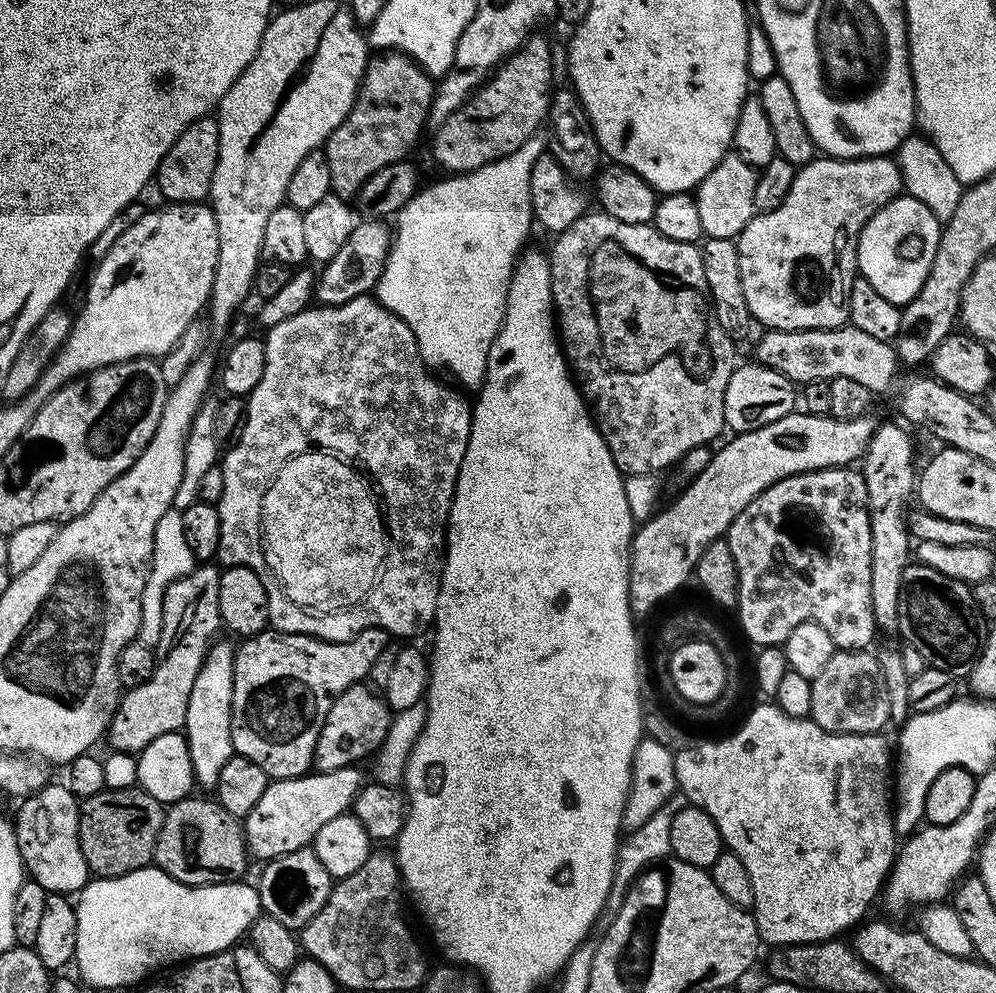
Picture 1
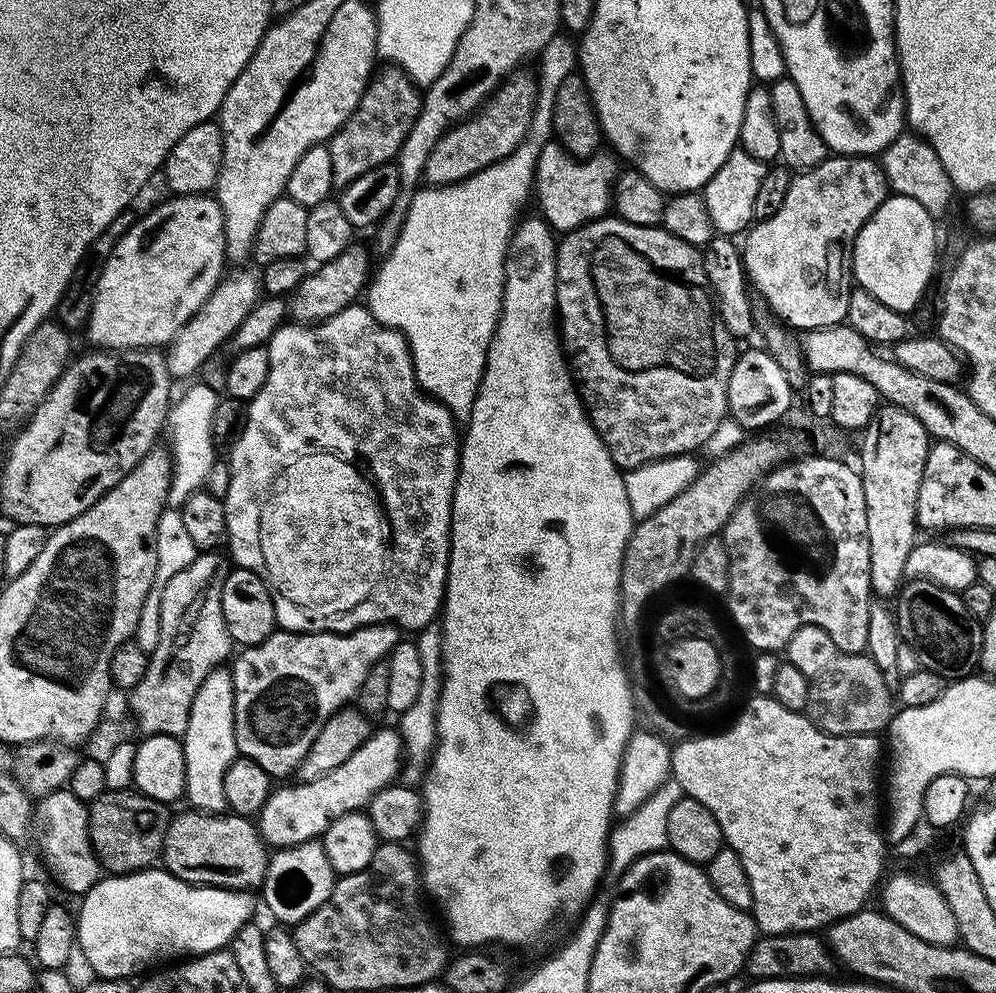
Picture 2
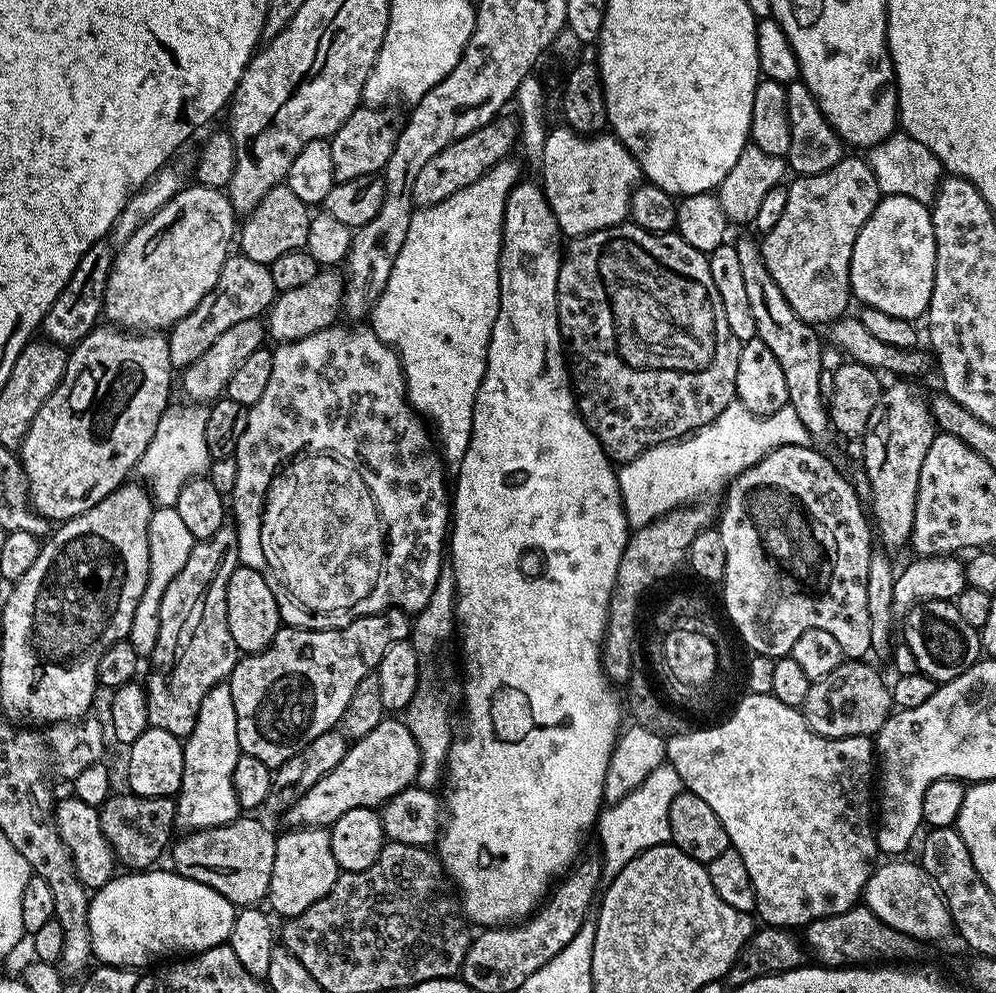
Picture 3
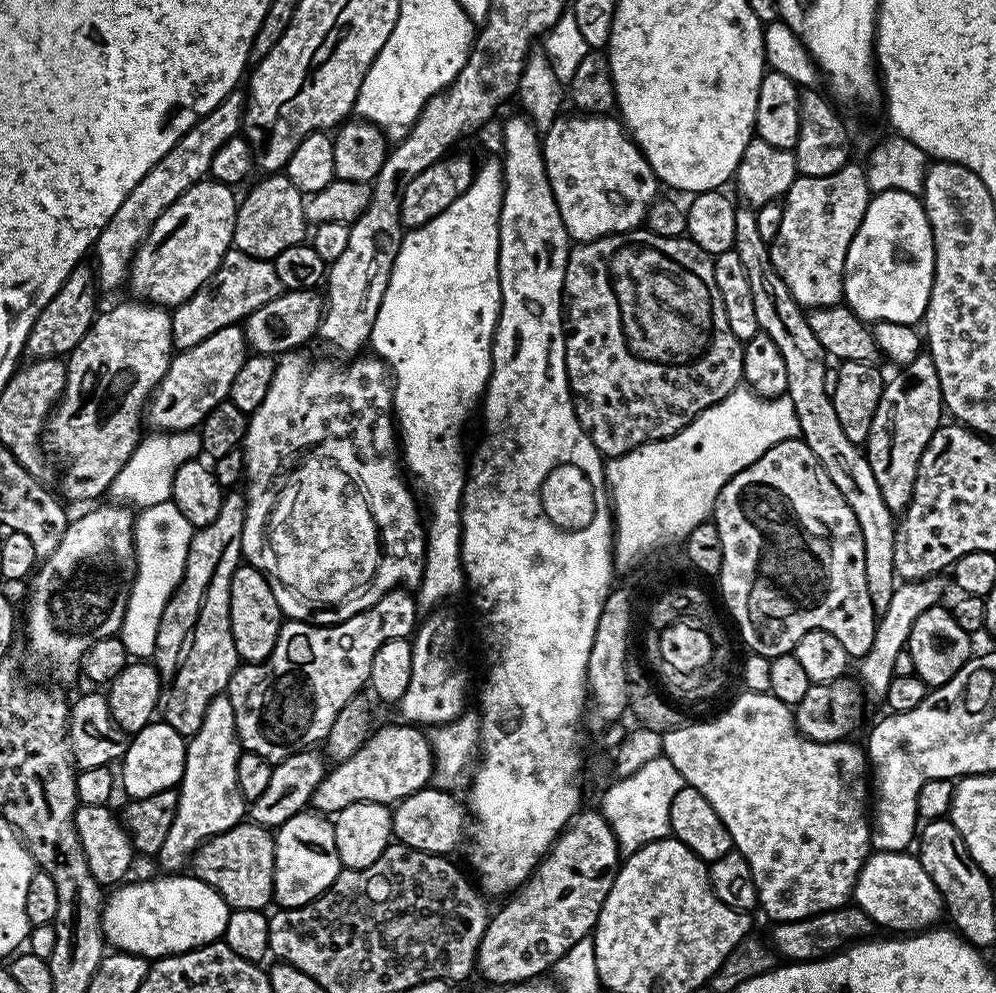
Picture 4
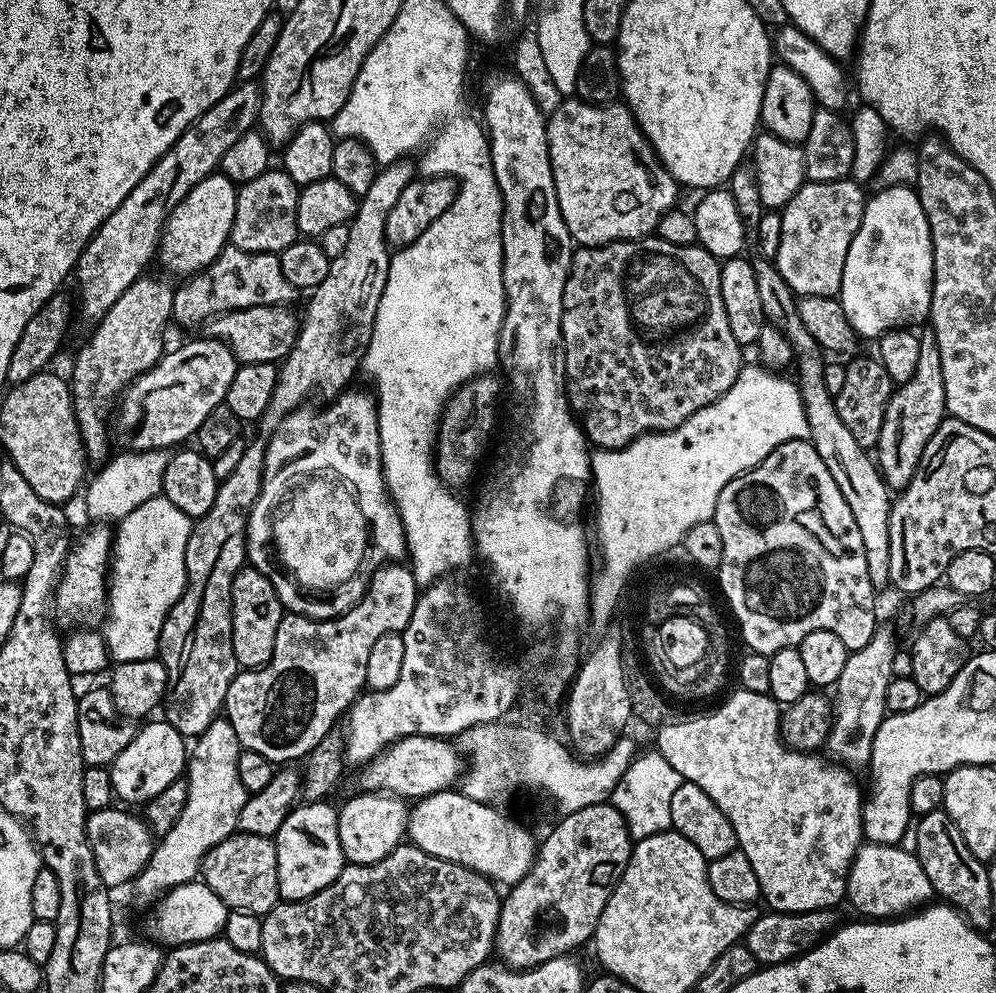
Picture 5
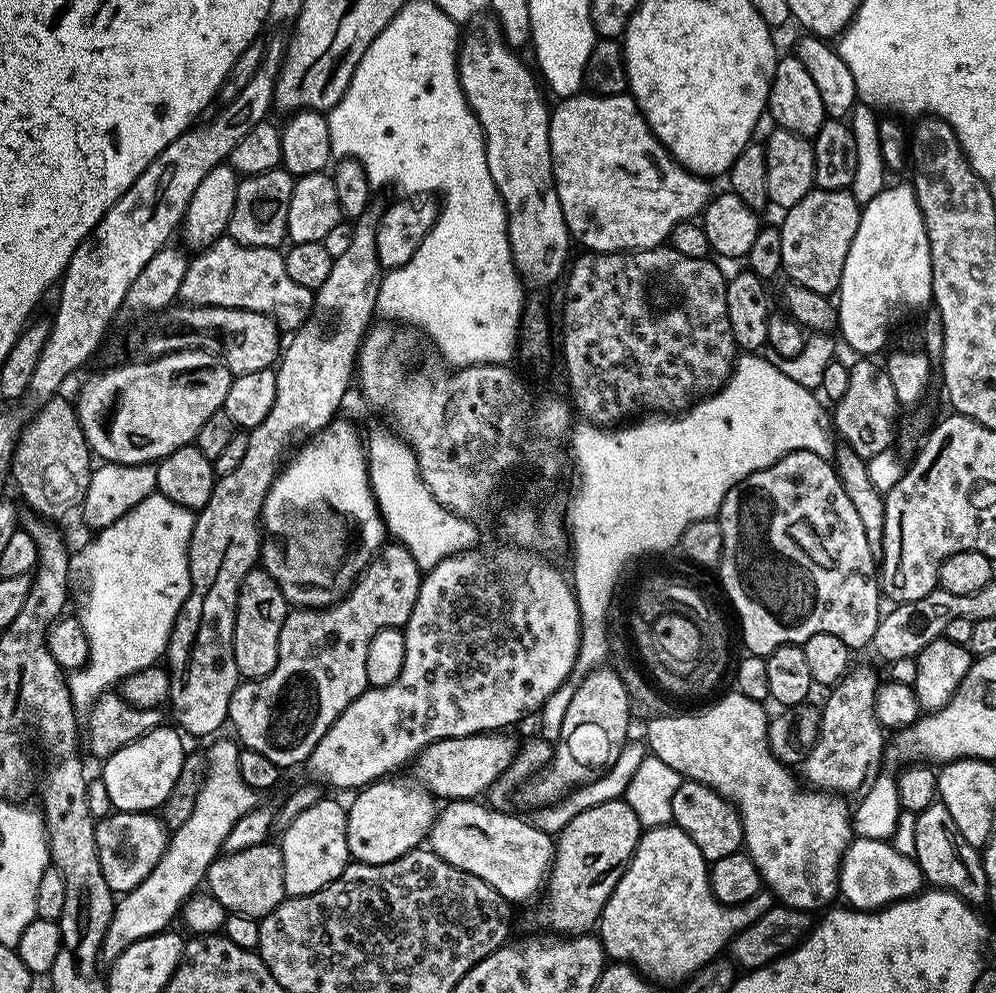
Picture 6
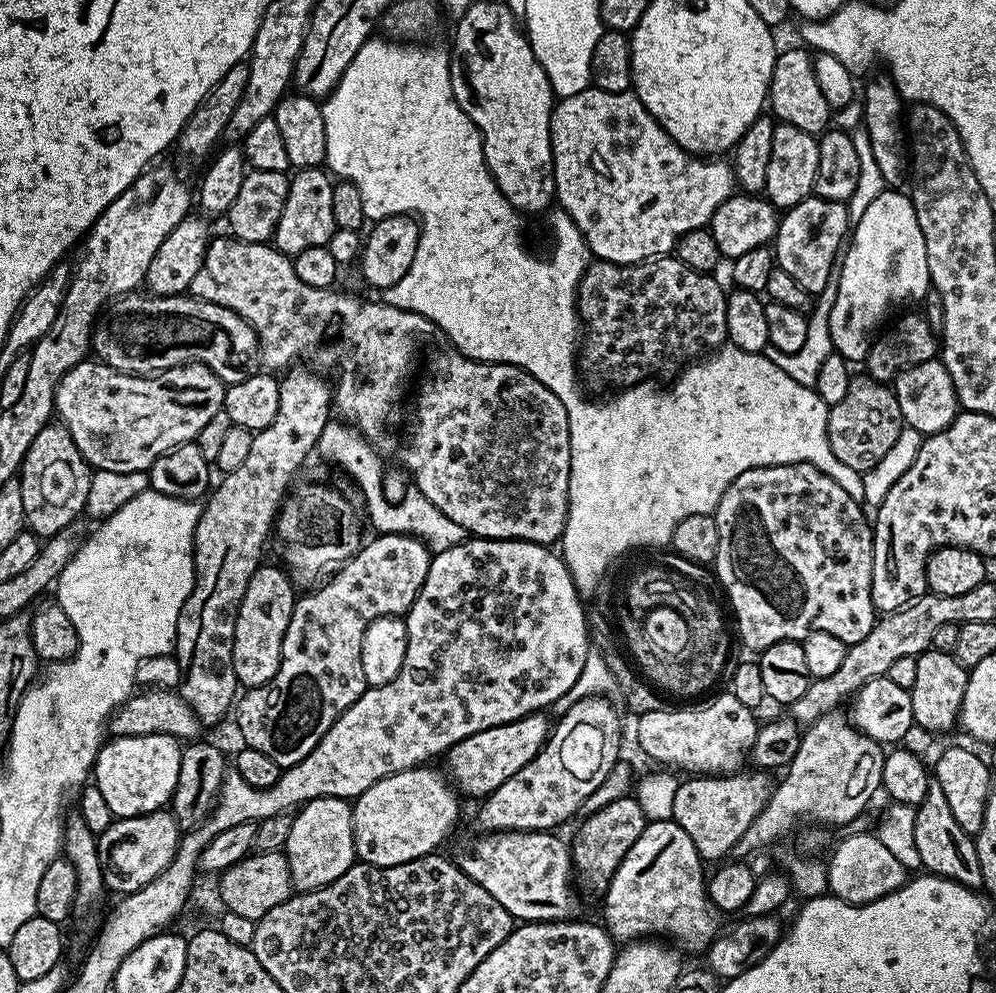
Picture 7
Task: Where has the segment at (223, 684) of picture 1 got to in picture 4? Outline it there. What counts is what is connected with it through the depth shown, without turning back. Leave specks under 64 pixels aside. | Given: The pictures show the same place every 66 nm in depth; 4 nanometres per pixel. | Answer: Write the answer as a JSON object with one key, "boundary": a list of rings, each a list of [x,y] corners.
{"boundary":[[[227,694],[216,696],[210,706],[206,706],[202,726],[198,726],[186,744],[184,773],[178,785],[178,810],[158,854],[158,861],[165,873],[179,873],[183,869],[180,867],[183,864],[185,867],[191,861],[192,853],[201,844],[245,819],[246,801],[240,793],[236,773],[236,759],[241,751],[242,745],[236,735],[234,706],[230,706]]]}

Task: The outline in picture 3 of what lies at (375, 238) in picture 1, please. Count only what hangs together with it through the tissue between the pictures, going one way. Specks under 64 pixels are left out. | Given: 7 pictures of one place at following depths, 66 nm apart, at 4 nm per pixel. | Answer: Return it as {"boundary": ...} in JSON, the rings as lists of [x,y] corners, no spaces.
{"boundary":[[[328,266],[314,274],[311,282],[297,286],[295,290],[279,293],[266,313],[267,335],[271,339],[273,336],[276,344],[289,344],[310,334],[318,334],[318,330],[326,330],[330,325],[337,323],[341,319],[344,307],[345,279],[343,271]]]}

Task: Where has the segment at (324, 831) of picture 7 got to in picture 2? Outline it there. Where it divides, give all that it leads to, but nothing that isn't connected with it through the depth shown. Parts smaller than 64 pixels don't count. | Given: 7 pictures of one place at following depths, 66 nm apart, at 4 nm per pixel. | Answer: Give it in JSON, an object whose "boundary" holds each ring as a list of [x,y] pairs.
{"boundary":[[[319,839],[281,848],[268,857],[268,869],[262,885],[264,904],[276,922],[284,926],[295,926],[314,910],[318,910],[326,898],[330,898],[337,879],[337,873],[333,872],[330,858],[326,858],[326,850]]]}

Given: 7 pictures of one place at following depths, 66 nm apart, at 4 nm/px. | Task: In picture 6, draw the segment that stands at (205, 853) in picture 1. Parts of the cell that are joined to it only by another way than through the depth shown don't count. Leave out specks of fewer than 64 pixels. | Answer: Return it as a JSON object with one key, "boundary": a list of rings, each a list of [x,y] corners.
{"boundary":[[[265,842],[246,850],[224,852],[208,867],[206,888],[224,907],[225,913],[253,918],[269,916],[286,898],[284,863],[279,847]]]}

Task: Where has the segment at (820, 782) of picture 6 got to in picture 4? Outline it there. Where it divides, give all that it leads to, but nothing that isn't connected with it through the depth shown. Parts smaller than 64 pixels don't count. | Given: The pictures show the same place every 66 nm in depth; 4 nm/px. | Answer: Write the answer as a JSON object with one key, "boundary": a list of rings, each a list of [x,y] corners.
{"boundary":[[[939,575],[927,576],[925,580],[909,580],[907,582],[897,583],[894,590],[894,598],[890,598],[890,606],[879,613],[876,622],[876,633],[874,634],[874,646],[866,655],[859,657],[860,676],[859,683],[862,685],[865,693],[876,700],[883,701],[888,694],[888,687],[894,676],[894,658],[902,654],[908,647],[910,630],[914,626],[914,618],[922,614],[922,610],[937,607],[944,596],[944,584],[940,581]]]}

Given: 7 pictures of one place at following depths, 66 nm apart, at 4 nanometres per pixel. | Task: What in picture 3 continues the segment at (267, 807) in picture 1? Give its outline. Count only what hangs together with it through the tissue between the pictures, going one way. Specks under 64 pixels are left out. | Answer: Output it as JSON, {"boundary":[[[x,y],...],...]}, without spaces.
{"boundary":[[[386,718],[370,730],[361,740],[349,747],[348,753],[326,774],[326,778],[318,778],[298,802],[294,802],[288,811],[283,813],[282,820],[288,826],[306,828],[328,828],[346,810],[359,808],[379,809],[394,794],[413,787],[420,769],[420,751],[418,742],[414,742],[414,734],[410,734],[408,725],[400,718]]]}

